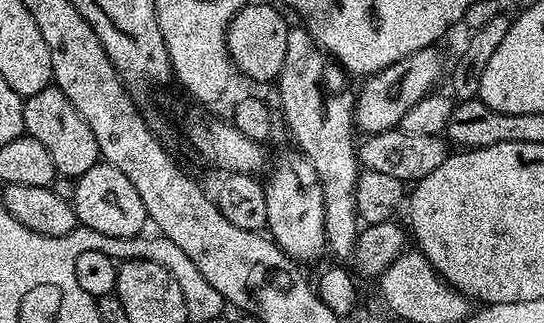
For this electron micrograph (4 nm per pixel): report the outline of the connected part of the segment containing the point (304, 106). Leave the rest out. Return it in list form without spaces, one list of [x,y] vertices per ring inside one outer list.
[[[290,26],[287,33],[287,53],[284,54],[282,69],[278,73],[275,86],[281,98],[281,111],[285,114],[285,123],[293,134],[296,150],[308,157],[311,165],[315,165],[315,173],[319,173],[319,185],[323,185],[323,209],[325,210],[325,242],[330,252],[334,251],[339,258],[348,260],[352,256],[359,230],[359,216],[355,205],[355,189],[359,174],[359,160],[355,139],[353,108],[355,99],[350,95],[325,95],[321,82],[325,79],[326,52],[313,40],[311,33],[304,26]]]

